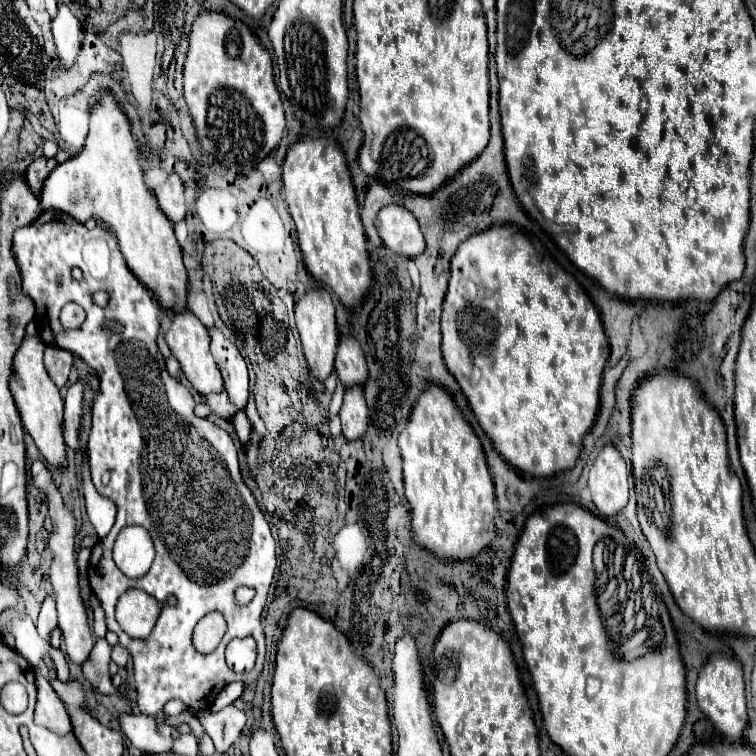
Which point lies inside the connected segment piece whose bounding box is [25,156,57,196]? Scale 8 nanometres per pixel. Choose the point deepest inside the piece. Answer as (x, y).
(38, 171)

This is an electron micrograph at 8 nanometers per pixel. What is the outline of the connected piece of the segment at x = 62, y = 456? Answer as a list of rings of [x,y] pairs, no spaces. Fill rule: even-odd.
[[[27,334],[17,356],[15,356],[15,366],[13,366],[13,396],[15,404],[21,412],[23,426],[27,434],[35,440],[35,446],[43,454],[47,466],[63,470],[67,466],[67,446],[63,442],[63,400],[59,394],[59,388],[51,382],[45,366],[43,366],[43,348],[45,344],[39,340],[39,336]]]

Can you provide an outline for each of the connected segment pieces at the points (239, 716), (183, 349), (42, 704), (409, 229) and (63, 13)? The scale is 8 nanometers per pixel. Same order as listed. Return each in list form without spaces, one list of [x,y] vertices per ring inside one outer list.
[[[231,704],[215,714],[205,710],[199,720],[205,726],[205,732],[211,736],[217,752],[227,752],[227,748],[241,736],[245,726],[245,712]]]
[[[185,310],[185,312],[179,312],[179,314],[173,316],[171,328],[165,334],[165,342],[167,342],[169,350],[171,350],[171,354],[179,360],[183,376],[191,382],[191,386],[195,388],[197,394],[201,394],[201,396],[211,394],[211,392],[219,394],[223,390],[221,372],[219,372],[219,368],[217,368],[211,352],[209,352],[209,332],[197,320],[197,316],[191,310]]]
[[[37,674],[37,692],[39,694],[37,694],[37,706],[35,706],[35,724],[55,730],[59,734],[69,734],[71,724],[69,724],[65,706],[61,704],[59,696],[41,674]]]
[[[397,204],[381,208],[375,226],[383,244],[399,256],[415,258],[425,250],[425,238],[419,230],[419,224],[407,208]]]
[[[65,4],[59,6],[59,12],[51,24],[57,56],[61,60],[61,68],[67,70],[73,66],[79,50],[81,50],[81,40],[83,40],[83,28],[77,24],[77,18],[69,12]]]

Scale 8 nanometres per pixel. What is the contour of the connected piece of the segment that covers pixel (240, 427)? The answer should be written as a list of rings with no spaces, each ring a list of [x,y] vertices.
[[[237,412],[237,416],[233,418],[233,426],[235,426],[237,436],[241,440],[241,446],[247,446],[249,444],[249,438],[251,438],[251,422],[245,416],[245,412]]]

